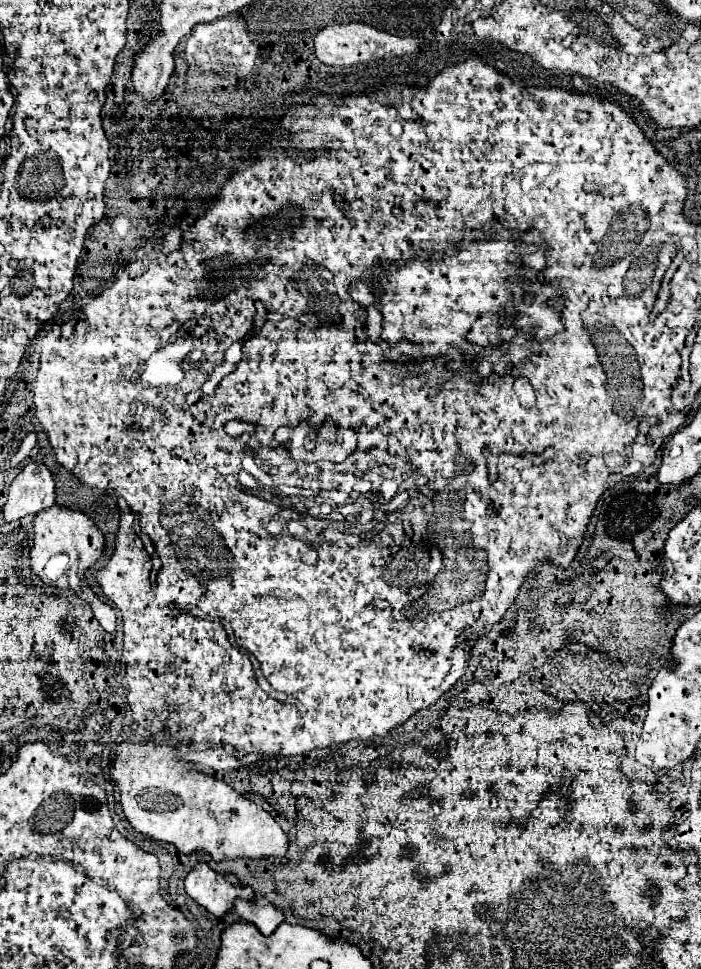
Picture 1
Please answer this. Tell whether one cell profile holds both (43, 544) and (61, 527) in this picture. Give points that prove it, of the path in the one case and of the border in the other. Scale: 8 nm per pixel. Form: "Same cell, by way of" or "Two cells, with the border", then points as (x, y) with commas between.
Same cell, by way of (54, 536)

